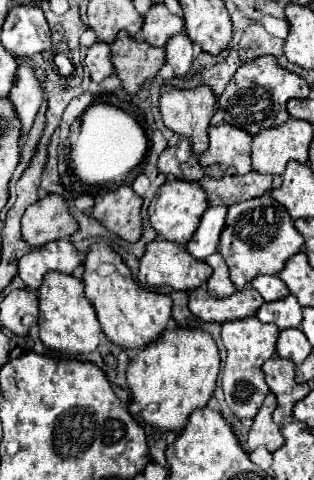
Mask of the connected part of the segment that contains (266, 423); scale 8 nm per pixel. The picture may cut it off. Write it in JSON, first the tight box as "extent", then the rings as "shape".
{"extent":[248,394,284,452],"shape":[[[268,394],[260,412],[254,416],[254,424],[250,428],[250,436],[248,436],[250,450],[254,450],[258,446],[266,446],[270,452],[274,452],[284,444],[280,426],[274,424],[274,420],[272,420],[274,408],[276,408],[276,396]]]}

